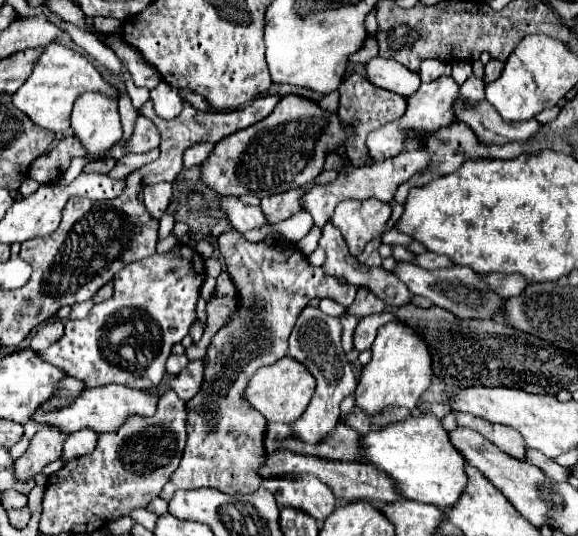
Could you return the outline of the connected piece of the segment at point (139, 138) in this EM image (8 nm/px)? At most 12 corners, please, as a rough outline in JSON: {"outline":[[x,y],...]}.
{"outline":[[139,113],[135,131],[125,141],[127,153],[159,147],[159,131]]}

